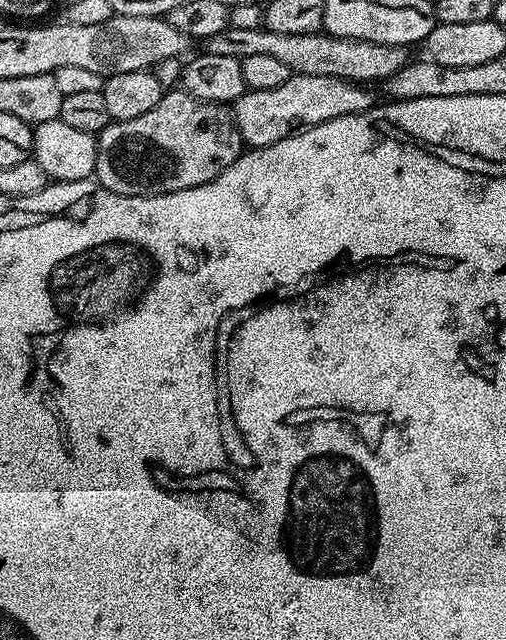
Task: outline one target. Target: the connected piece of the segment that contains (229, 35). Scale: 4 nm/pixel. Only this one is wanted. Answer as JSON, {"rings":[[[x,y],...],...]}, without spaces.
{"rings":[[[262,26],[257,29],[228,29],[220,35],[209,37],[205,40],[205,51],[209,55],[233,57],[237,60],[254,57],[256,53],[263,56],[265,53],[268,57],[282,61],[294,74],[350,79],[352,83],[360,85],[372,85],[378,79],[379,82],[386,81],[409,62],[408,48],[401,45],[390,47],[373,41],[342,39],[326,33],[273,33]]]}

